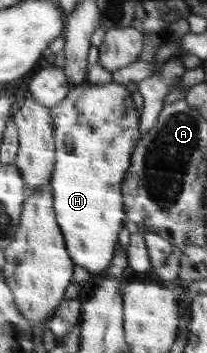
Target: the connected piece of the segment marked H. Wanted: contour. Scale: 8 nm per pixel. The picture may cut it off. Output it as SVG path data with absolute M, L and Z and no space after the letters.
M113 80L111 83L105 83L105 85L95 85L86 81L83 85L69 91L67 98L63 99L63 101L51 110L53 123L55 124L56 163L50 185L55 192L56 219L60 222L60 228L67 243L68 253L72 257L73 261L75 261L79 267L83 267L85 271L89 271L89 273L97 275L97 273L107 270L108 267L112 265L113 258L116 257L117 247L119 246L120 231L123 229L127 218L123 185L125 177L128 175L128 170L132 165L132 155L135 153L136 146L139 145L137 141L140 141L139 137L141 137L139 127L137 127L137 113L135 113L135 105L133 105L133 99L131 99L131 95L129 95L129 91L127 91L127 85L118 84Z

